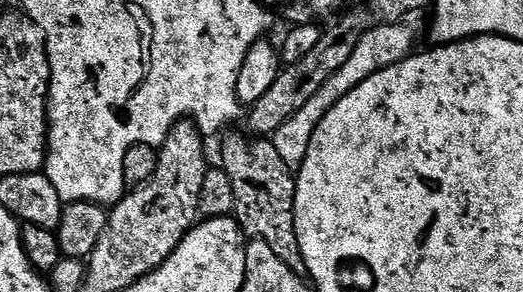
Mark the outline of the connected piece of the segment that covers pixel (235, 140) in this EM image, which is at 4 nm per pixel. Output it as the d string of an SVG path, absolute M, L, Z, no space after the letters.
M247 134L227 135L223 136L220 159L224 162L221 163L222 170L230 177L230 185L234 185L234 218L240 224L241 232L249 240L266 241L266 245L270 245L270 249L274 249L276 256L286 261L292 271L303 272L304 258L294 229L296 176L293 168L278 157L278 149L270 141L253 141Z

